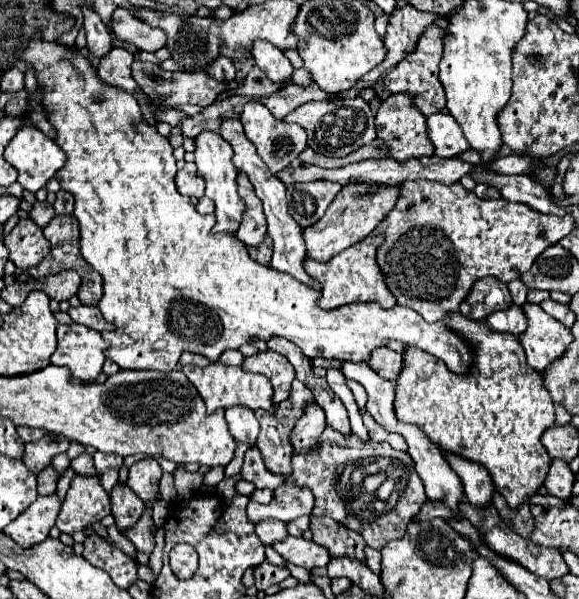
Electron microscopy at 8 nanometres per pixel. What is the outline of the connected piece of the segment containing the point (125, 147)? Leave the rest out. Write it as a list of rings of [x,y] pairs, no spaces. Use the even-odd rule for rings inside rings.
[[[36,36],[28,50],[22,54],[22,60],[26,60],[28,64],[34,66],[36,70],[36,78],[38,78],[38,84],[42,88],[46,88],[44,92],[44,100],[42,104],[50,110],[50,124],[58,130],[58,146],[64,150],[68,162],[66,166],[56,174],[56,178],[60,180],[62,188],[66,192],[70,192],[76,200],[76,210],[74,210],[74,216],[78,218],[78,228],[80,228],[80,252],[84,256],[84,260],[96,270],[102,274],[104,278],[104,296],[102,300],[98,302],[98,308],[102,312],[102,316],[106,316],[106,320],[110,324],[116,326],[115,330],[109,332],[101,332],[102,336],[106,340],[110,340],[110,346],[106,348],[104,356],[110,358],[112,362],[116,362],[122,370],[160,370],[160,372],[172,372],[180,360],[180,354],[184,350],[188,352],[196,352],[196,354],[202,354],[206,356],[208,360],[216,362],[220,358],[220,354],[228,348],[240,348],[242,344],[246,342],[256,342],[256,340],[262,340],[262,342],[268,342],[272,336],[280,336],[280,338],[286,338],[290,340],[292,344],[296,344],[308,358],[336,358],[336,360],[350,360],[350,362],[358,362],[358,360],[368,360],[370,358],[370,352],[378,346],[384,346],[386,340],[400,340],[404,344],[414,344],[416,348],[440,358],[450,372],[456,372],[456,374],[466,374],[470,370],[470,348],[466,348],[466,342],[452,334],[444,322],[434,322],[434,324],[428,324],[426,320],[422,320],[418,316],[418,312],[414,312],[412,308],[406,308],[406,306],[394,306],[390,310],[384,310],[380,304],[374,304],[374,302],[366,302],[366,304],[350,304],[350,306],[342,306],[342,308],[336,308],[336,310],[322,310],[318,306],[318,298],[320,294],[304,284],[300,284],[298,280],[290,278],[288,274],[284,272],[278,272],[278,270],[270,270],[262,264],[258,264],[256,260],[252,260],[248,256],[248,248],[236,240],[234,234],[214,234],[212,232],[212,226],[216,224],[216,216],[210,214],[210,216],[202,216],[196,212],[196,208],[190,204],[190,198],[186,196],[180,196],[178,190],[176,190],[176,184],[174,184],[174,176],[176,176],[176,160],[172,156],[172,146],[168,142],[168,138],[160,136],[156,132],[154,126],[148,126],[144,120],[142,120],[142,112],[140,112],[140,104],[136,102],[136,98],[128,92],[122,92],[122,90],[116,90],[116,88],[110,88],[108,84],[104,84],[98,76],[96,76],[96,70],[92,68],[92,64],[84,58],[84,56],[76,56],[74,54],[74,46],[62,46],[58,42],[44,42],[40,36]],[[94,96],[110,96],[110,100],[106,100],[106,104],[94,104]],[[130,120],[138,120],[138,124],[142,124],[142,132],[134,132],[134,128],[130,128]]]

